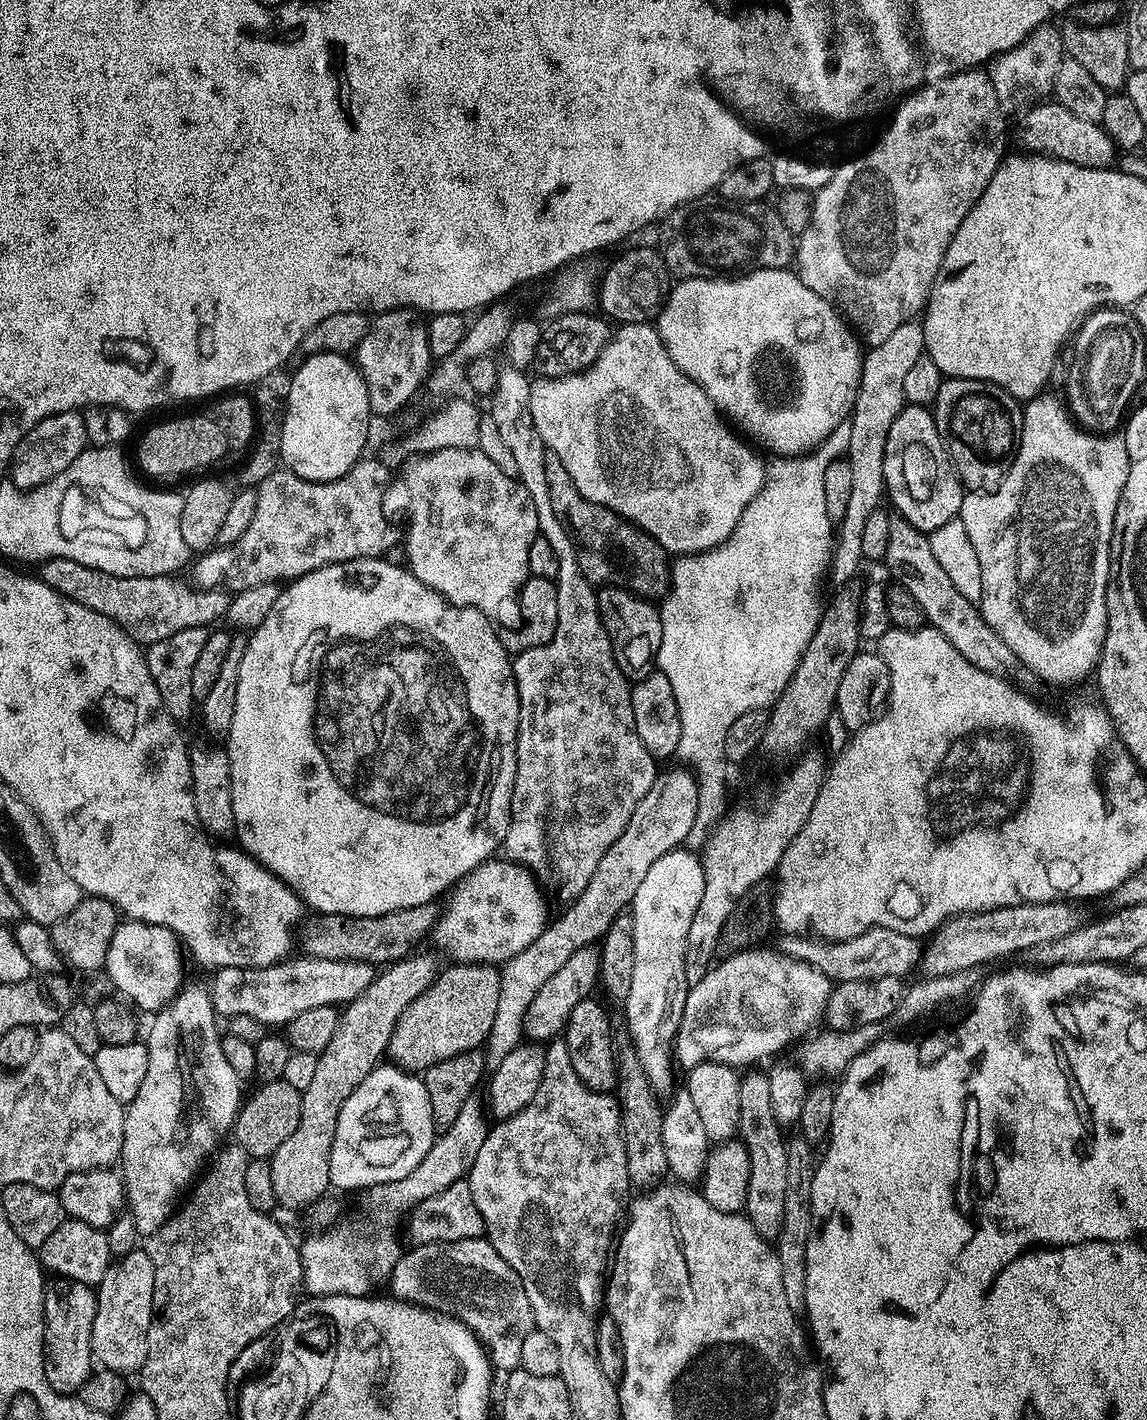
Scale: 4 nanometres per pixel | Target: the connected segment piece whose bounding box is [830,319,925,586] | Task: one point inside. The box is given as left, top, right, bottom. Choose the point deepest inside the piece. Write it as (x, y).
(879, 400)

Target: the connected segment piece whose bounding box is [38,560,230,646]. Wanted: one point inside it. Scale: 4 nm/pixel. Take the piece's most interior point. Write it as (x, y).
(148, 608)

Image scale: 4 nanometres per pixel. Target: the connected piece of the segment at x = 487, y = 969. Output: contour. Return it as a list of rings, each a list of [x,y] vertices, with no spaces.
[[[456,962],[451,966],[445,972],[443,969],[434,983],[402,1010],[394,1034],[390,1034],[387,1059],[405,1072],[423,1074],[434,1062],[480,1048],[488,1039],[490,1026],[494,1026],[500,972],[490,964]]]

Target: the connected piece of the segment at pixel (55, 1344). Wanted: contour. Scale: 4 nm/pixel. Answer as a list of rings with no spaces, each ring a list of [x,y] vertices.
[[[65,1276],[49,1279],[44,1285],[44,1362],[46,1379],[62,1395],[79,1393],[94,1371],[92,1331],[96,1313],[93,1285]]]

